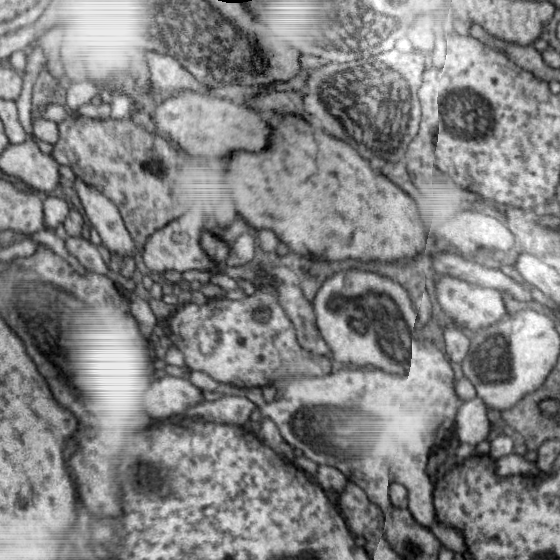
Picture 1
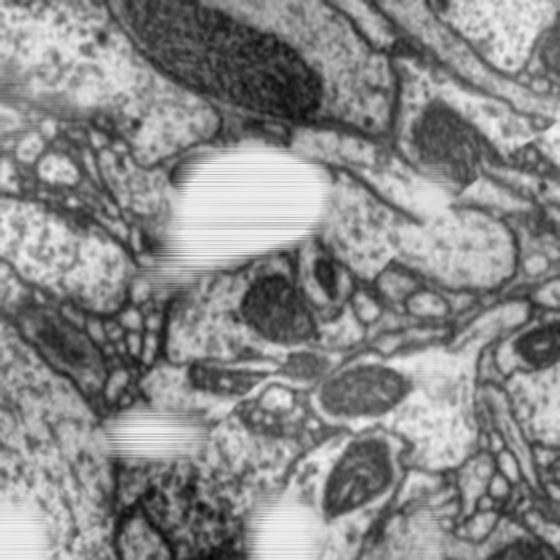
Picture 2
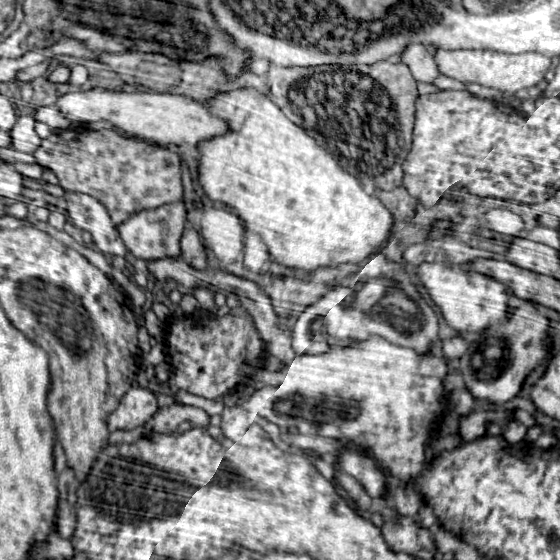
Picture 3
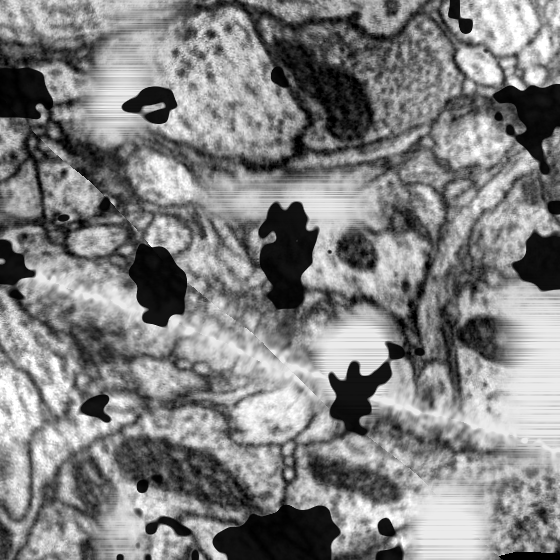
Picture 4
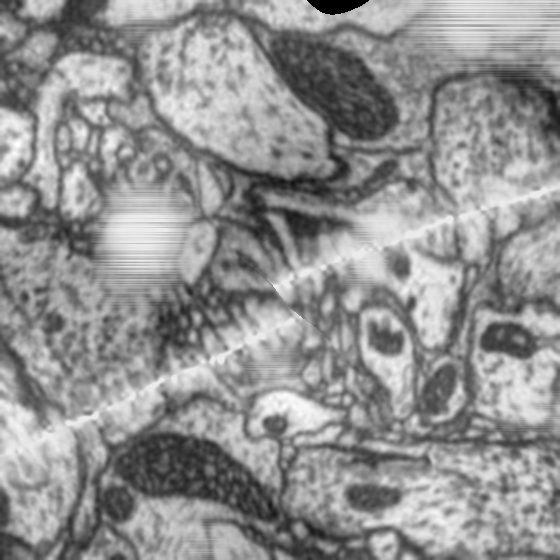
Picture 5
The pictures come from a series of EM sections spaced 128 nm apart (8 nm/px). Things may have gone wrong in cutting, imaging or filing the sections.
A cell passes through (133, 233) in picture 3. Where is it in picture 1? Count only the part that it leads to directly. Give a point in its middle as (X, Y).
(178, 248)

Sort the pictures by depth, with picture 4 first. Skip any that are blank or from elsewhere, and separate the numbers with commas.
4, 5, 3, 1, 2

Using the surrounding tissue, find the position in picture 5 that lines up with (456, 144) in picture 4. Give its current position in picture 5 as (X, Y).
(475, 151)

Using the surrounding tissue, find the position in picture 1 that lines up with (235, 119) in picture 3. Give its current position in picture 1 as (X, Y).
(241, 118)

